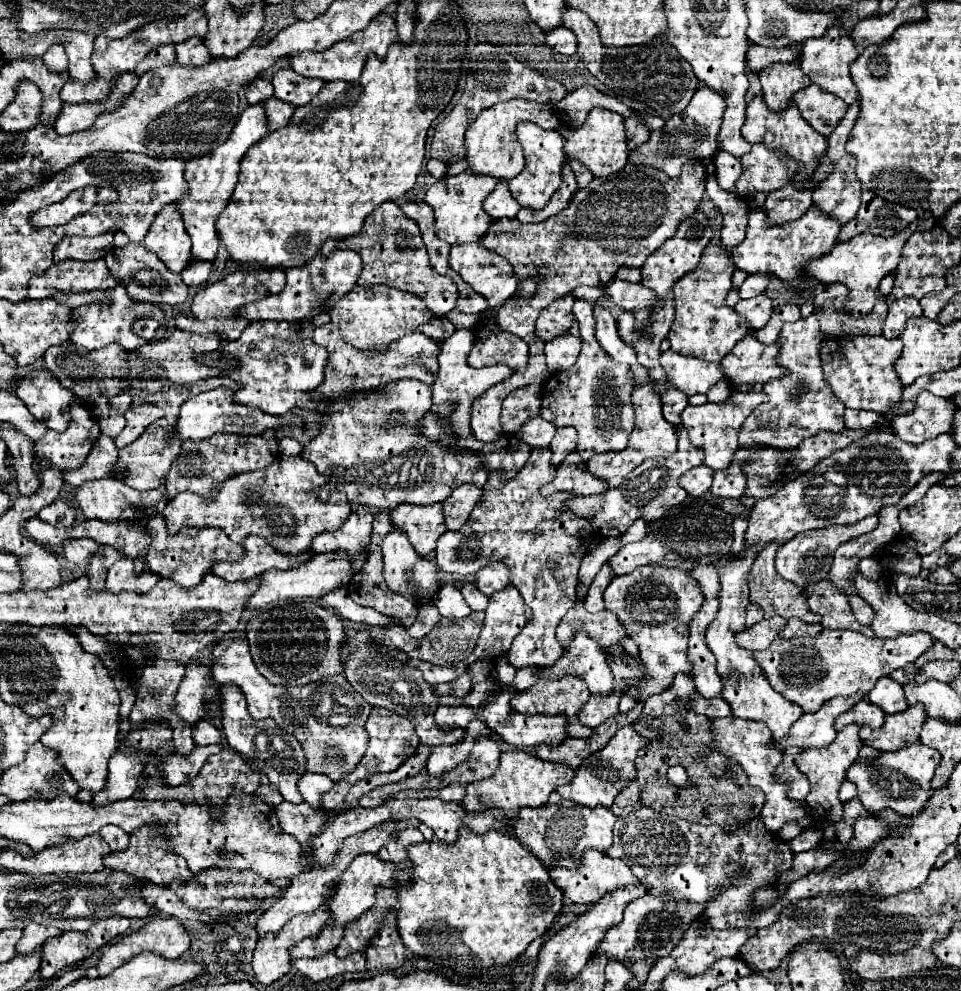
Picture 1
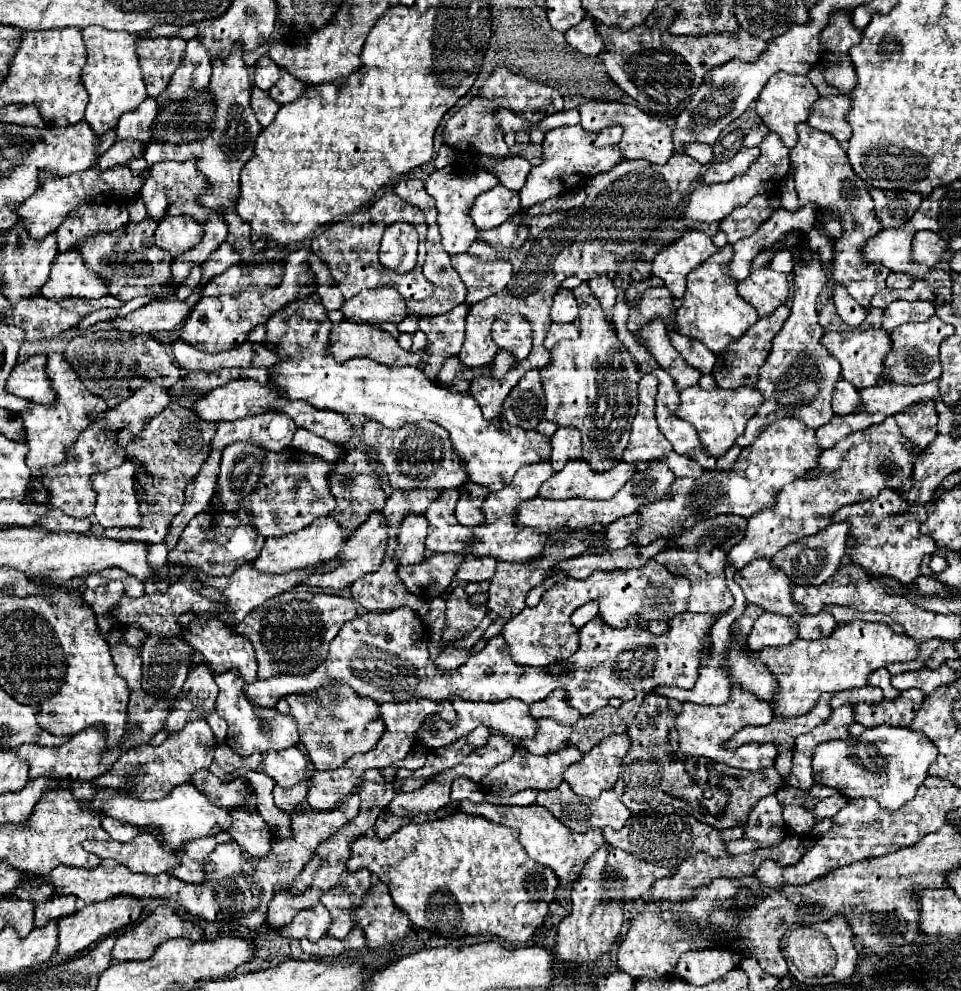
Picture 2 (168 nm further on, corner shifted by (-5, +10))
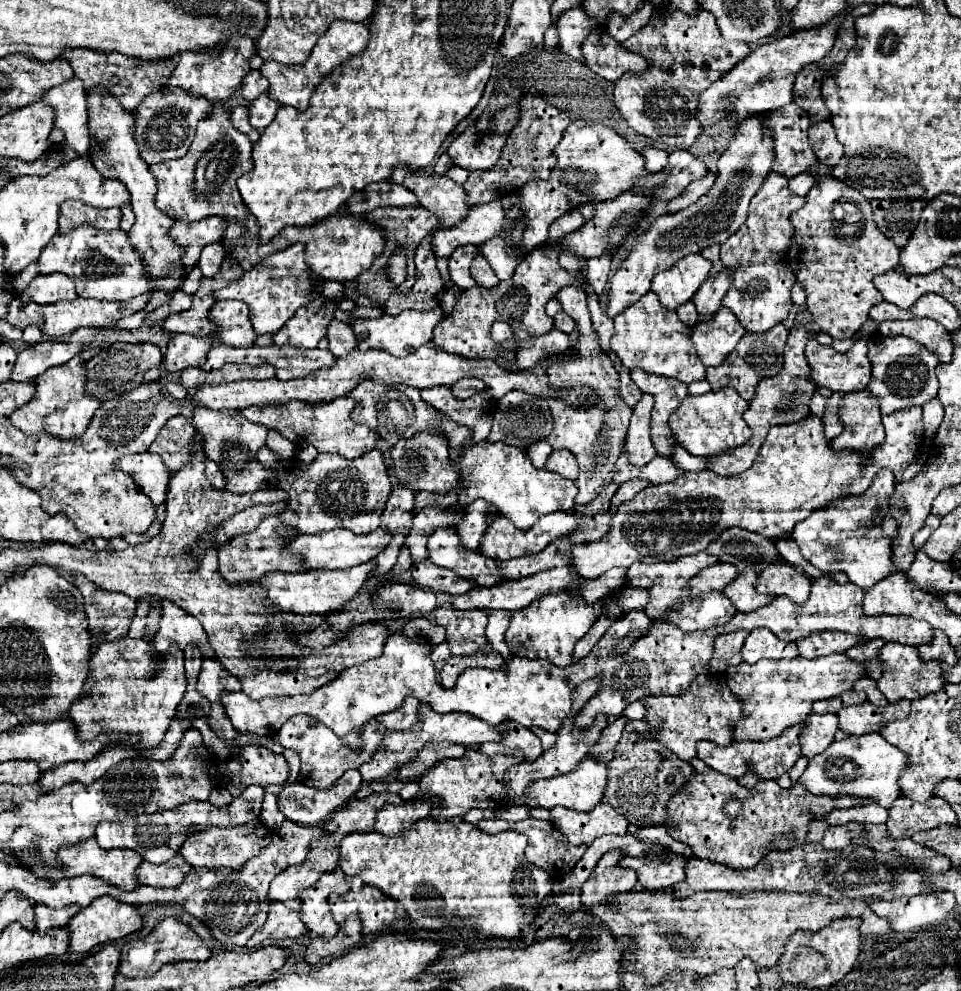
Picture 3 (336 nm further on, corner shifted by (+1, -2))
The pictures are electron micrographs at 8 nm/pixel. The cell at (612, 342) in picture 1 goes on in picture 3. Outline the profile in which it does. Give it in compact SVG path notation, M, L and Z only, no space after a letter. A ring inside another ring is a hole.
M603 253L601 257L593 257L587 261L587 279L599 297L607 285L609 267L611 267L611 253Z

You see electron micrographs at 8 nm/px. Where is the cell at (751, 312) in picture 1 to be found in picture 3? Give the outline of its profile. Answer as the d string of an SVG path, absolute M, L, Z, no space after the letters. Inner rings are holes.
M771 171L749 205L747 221L737 233L733 233L733 237L720 245L723 267L731 271L733 279L723 299L723 307L731 309L749 333L763 333L771 329L773 325L785 321L791 311L791 287L795 283L795 275L787 261L787 251L793 237L789 215L803 205L805 197L789 191L789 179Z

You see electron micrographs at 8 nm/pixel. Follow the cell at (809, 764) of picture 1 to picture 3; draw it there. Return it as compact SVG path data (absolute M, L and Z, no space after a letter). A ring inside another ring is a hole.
M809 713L803 721L803 729L799 735L801 755L819 755L833 741L837 731L837 715L833 713Z

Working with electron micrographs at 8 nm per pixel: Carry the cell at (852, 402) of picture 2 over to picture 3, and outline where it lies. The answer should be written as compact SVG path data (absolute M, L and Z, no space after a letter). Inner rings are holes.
M817 387L817 389L815 389L815 393L813 393L813 397L811 397L811 401L809 401L809 409L811 409L811 413L815 413L815 415L819 415L819 417L823 417L825 399L827 399L829 395L831 395L831 393L829 393L829 389L821 389L821 387Z

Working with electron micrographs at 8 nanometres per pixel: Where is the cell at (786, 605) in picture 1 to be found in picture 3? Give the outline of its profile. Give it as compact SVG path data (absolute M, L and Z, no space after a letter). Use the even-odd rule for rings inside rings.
M745 569L723 589L723 595L731 599L737 611L743 611L743 613L755 611L767 605L769 601L773 601L773 597L765 597L757 593L755 583L757 583L757 573L753 569Z

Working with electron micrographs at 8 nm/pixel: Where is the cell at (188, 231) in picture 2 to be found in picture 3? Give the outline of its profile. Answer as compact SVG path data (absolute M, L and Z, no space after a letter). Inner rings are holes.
M205 217L195 223L175 221L171 229L171 237L185 249L185 265L195 267L199 263L201 249L205 245L221 241L225 227L227 227L227 219L221 217Z

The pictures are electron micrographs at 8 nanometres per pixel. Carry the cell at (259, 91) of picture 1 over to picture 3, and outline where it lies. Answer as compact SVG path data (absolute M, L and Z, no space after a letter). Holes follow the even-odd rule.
M249 71L241 81L241 95L247 101L257 99L261 93L267 93L269 81L259 71Z

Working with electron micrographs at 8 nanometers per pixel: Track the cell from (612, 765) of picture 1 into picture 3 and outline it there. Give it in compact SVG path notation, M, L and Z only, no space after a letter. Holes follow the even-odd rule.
M585 757L579 763L581 765L577 765L575 771L571 771L571 773L557 775L553 779L533 781L525 791L525 807L529 807L529 809L535 809L535 807L553 809L553 807L561 805L561 807L575 809L575 811L591 811L603 799L603 791L607 785L607 765L597 763L591 757Z

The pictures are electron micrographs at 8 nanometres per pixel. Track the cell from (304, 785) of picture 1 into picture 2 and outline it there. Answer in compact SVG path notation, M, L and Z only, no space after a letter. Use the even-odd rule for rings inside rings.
M297 747L291 749L283 749L279 753L265 753L263 755L263 763L259 765L257 771L269 775L279 787L283 785L299 785L305 783L307 787L311 785L311 777L307 777L307 769L309 769L311 761L309 757L299 751Z

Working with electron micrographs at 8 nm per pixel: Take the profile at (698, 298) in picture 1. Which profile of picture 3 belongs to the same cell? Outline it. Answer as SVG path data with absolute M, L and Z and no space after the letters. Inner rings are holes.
M721 307L711 321L697 323L693 327L691 339L697 349L697 355L705 367L717 367L725 361L725 357L735 349L737 341L743 337L745 329L729 313L729 309Z

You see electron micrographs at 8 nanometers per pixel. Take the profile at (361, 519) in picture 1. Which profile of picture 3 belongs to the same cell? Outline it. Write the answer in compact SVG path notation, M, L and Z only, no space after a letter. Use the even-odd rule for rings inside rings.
M263 446L257 453L257 461L261 461L265 468L271 467L277 477L277 487L289 493L289 509L279 517L283 523L297 527L299 533L319 533L335 527L353 533L371 533L379 529L381 513L385 511L385 503L393 491L389 469L379 449L373 449L359 459L319 453L313 463L279 459L273 453L273 465L268 463L269 452L273 451Z

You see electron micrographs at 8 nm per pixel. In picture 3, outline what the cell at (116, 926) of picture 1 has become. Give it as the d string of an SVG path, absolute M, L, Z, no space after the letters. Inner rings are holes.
M111 895L97 897L97 901L93 901L93 905L81 909L73 917L73 921L69 921L69 925L67 925L67 929L71 931L71 949L77 953L87 953L97 945L103 945L105 941L115 941L129 933L141 931L141 927L143 927L143 921L141 921L137 907L121 903L121 901L113 899Z

